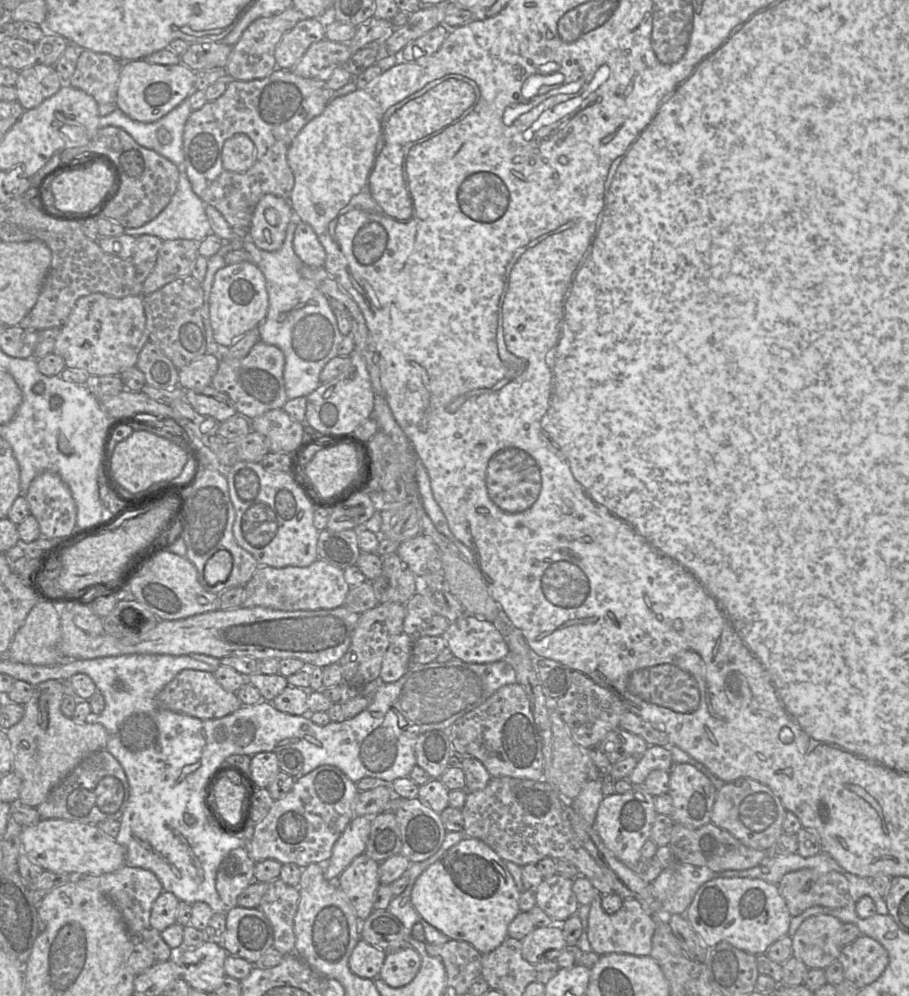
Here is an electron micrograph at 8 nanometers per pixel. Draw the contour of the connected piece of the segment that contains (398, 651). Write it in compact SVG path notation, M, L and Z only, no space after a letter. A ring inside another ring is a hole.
M402 632L391 642L382 662L381 682L396 682L407 672L412 662L414 641L414 637Z

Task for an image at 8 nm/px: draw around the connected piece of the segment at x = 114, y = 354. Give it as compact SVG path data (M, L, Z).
M92 293L77 300L60 328L53 353L64 359L67 368L85 370L94 376L120 376L123 371L136 366L138 356L148 341L142 295L115 298Z

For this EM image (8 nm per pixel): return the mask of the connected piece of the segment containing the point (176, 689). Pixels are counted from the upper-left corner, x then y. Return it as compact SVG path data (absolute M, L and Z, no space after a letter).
M184 669L179 672L156 696L156 704L161 709L186 714L202 720L218 719L238 710L243 704L236 693L221 687L214 673Z

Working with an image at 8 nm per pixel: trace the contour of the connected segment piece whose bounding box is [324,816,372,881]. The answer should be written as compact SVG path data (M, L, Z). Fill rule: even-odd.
M355 816L348 824L333 846L329 860L324 864L326 880L336 881L355 858L365 853L371 830L371 818Z

